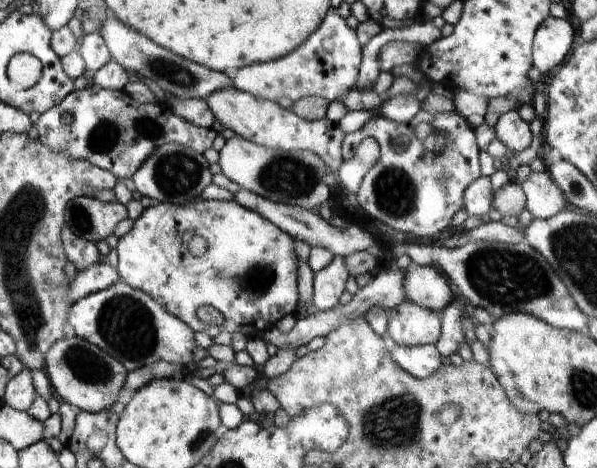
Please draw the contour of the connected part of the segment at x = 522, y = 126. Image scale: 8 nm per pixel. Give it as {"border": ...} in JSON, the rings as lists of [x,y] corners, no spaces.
{"border":[[[513,109],[498,116],[494,126],[497,140],[500,140],[509,151],[518,153],[531,146],[532,134],[530,124],[525,122],[517,110]]]}

